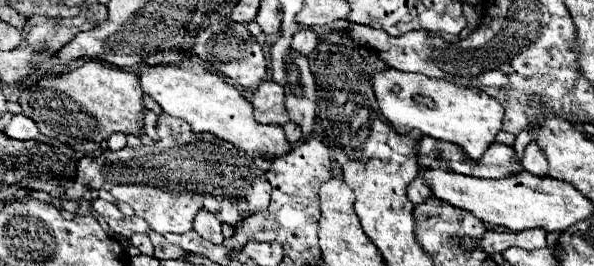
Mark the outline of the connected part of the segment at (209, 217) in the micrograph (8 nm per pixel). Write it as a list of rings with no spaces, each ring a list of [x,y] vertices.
[[[201,210],[201,214],[195,216],[195,224],[193,224],[193,228],[195,228],[195,232],[197,232],[201,238],[209,240],[211,244],[223,244],[221,224],[217,222],[217,218],[213,218],[213,214]]]

